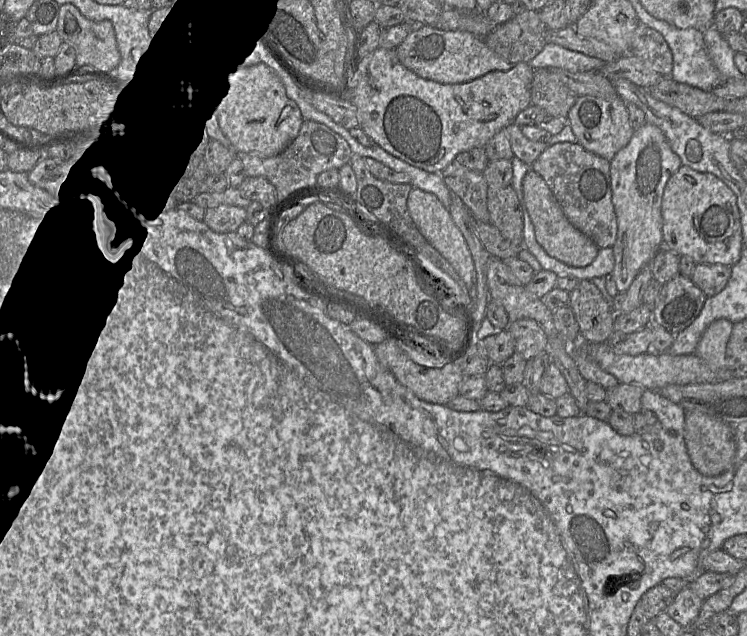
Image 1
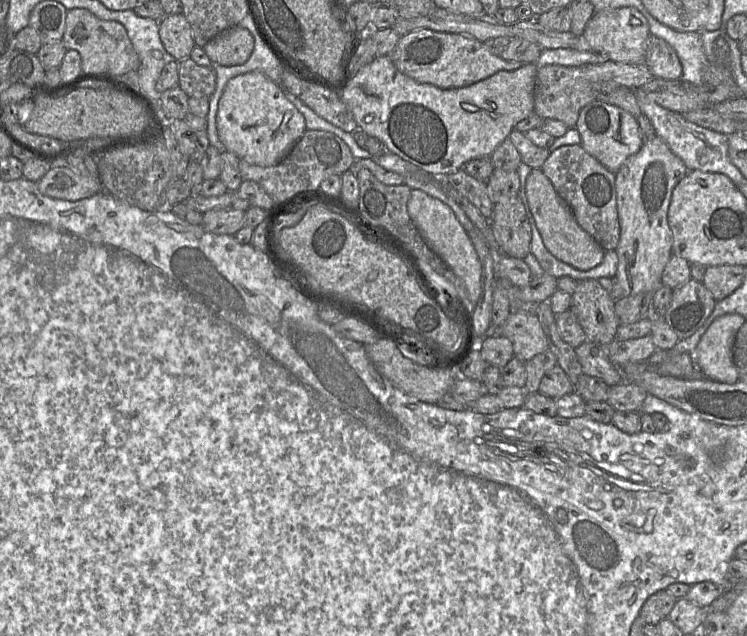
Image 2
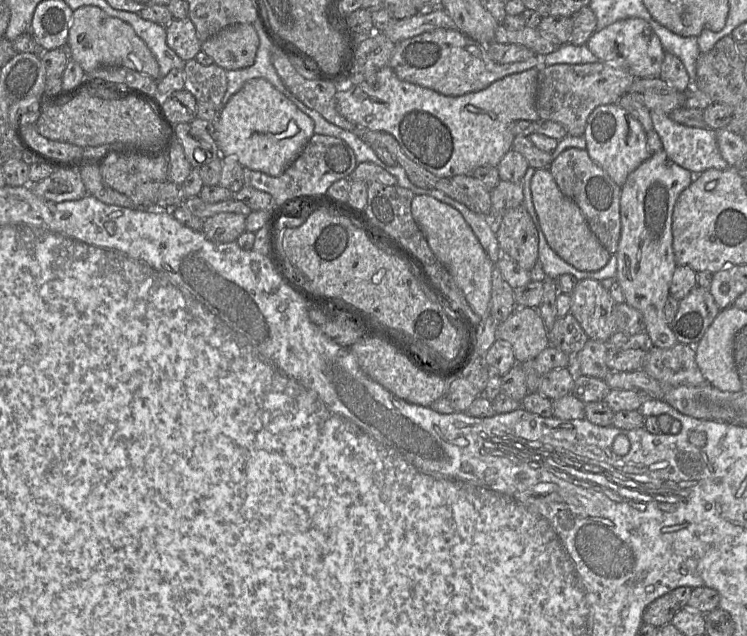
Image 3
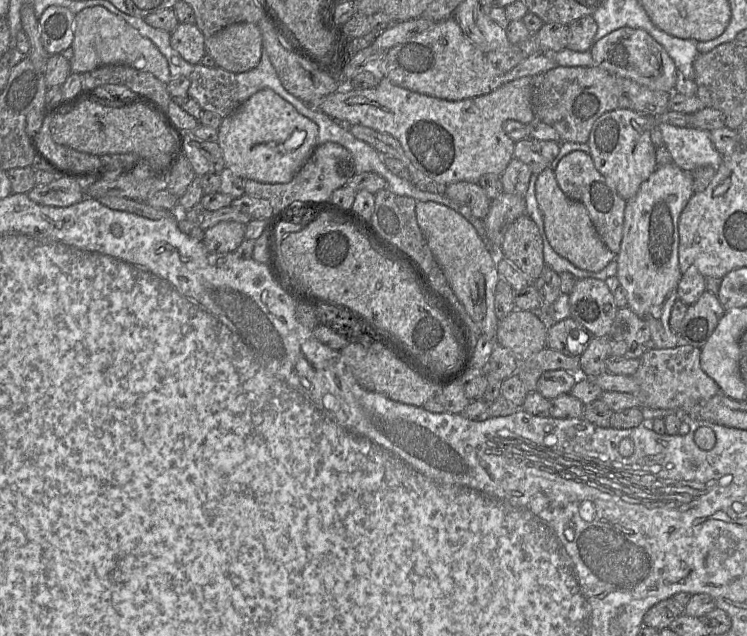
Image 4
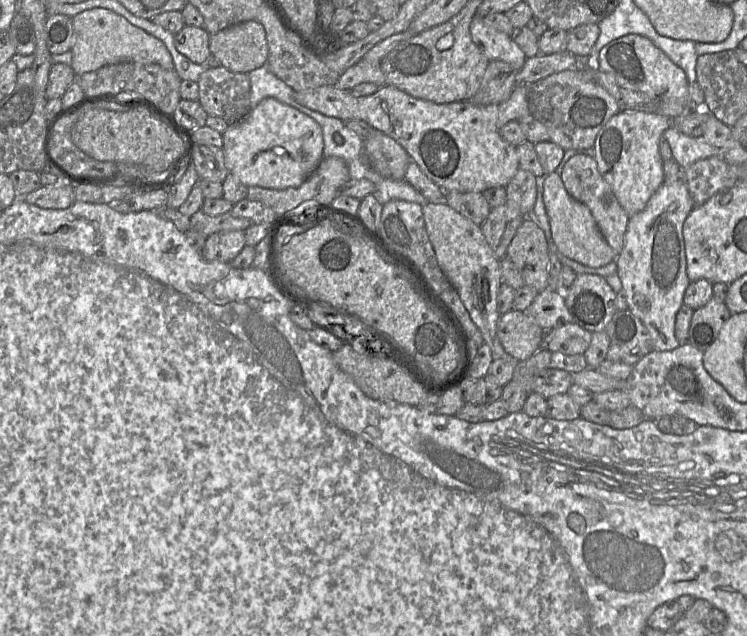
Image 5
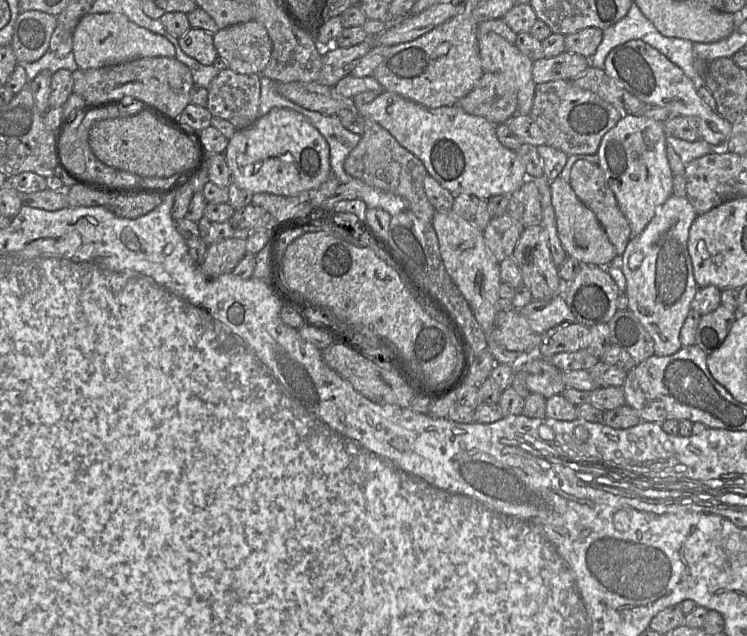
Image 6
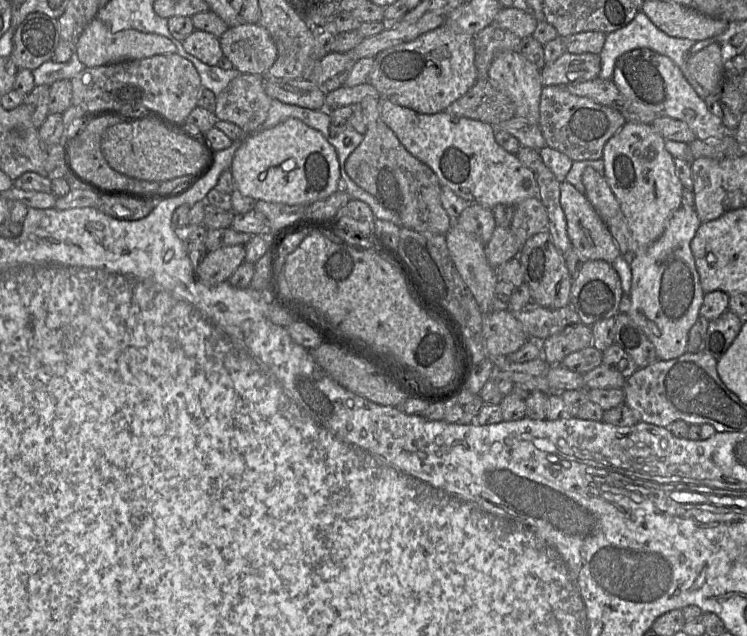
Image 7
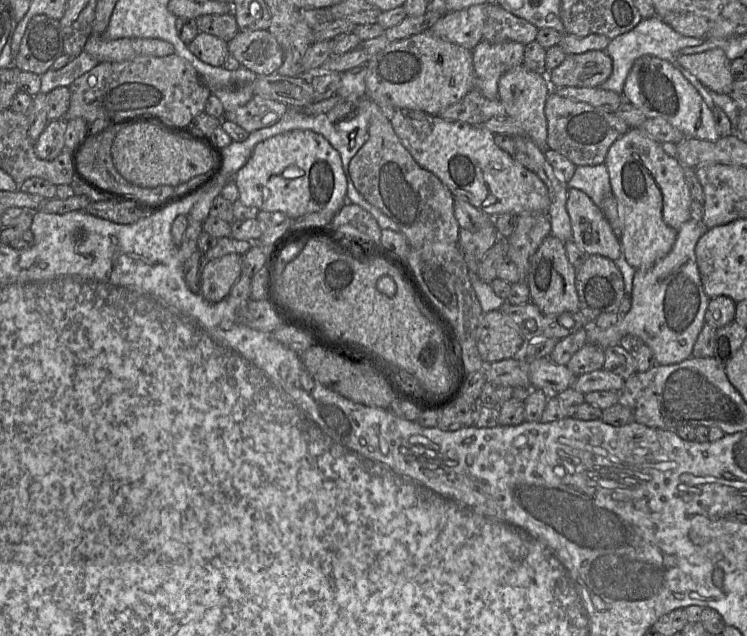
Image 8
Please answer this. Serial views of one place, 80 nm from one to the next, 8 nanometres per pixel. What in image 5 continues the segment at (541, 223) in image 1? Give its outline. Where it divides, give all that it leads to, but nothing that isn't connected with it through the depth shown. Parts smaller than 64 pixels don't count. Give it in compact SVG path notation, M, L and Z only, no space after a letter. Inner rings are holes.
M558 173L545 175L543 202L549 218L552 240L559 252L592 268L603 267L616 260L616 253L601 234L590 209L569 195Z

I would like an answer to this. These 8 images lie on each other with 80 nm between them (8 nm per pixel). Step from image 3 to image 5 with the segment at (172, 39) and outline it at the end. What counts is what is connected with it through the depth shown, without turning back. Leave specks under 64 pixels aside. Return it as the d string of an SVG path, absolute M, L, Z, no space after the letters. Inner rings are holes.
M185 25L174 35L174 45L189 60L196 64L201 64L211 54L209 37L210 34L204 28Z

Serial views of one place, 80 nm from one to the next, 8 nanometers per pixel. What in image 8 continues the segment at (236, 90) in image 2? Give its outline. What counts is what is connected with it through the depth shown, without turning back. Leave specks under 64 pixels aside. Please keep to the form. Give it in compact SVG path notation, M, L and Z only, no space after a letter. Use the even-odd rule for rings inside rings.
M295 129L259 142L233 178L239 200L263 211L279 211L292 219L313 212L337 213L347 202L347 180L339 152L320 134Z

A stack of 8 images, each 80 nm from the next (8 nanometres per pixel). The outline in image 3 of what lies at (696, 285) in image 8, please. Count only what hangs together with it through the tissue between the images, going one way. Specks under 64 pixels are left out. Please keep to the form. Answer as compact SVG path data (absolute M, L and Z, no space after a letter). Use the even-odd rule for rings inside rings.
M661 150L652 154L631 172L621 187L621 236L616 252L616 280L622 288L625 302L641 312L646 327L645 331L650 337L652 346L662 349L671 348L678 343L675 334L666 323L663 310L665 302L670 296L670 283L677 266L672 246L672 214L679 195L691 184L694 177L693 173L673 162L668 158L666 152Z

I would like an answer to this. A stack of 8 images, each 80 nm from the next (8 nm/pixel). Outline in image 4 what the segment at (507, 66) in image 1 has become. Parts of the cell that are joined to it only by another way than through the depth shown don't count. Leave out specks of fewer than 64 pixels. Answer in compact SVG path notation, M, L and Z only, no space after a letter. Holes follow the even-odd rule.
M450 17L434 23L427 30L393 46L386 52L385 77L394 85L419 94L459 101L488 94L504 83L555 68L557 63L550 54L535 53L527 57L507 73L497 70L463 33L458 22Z

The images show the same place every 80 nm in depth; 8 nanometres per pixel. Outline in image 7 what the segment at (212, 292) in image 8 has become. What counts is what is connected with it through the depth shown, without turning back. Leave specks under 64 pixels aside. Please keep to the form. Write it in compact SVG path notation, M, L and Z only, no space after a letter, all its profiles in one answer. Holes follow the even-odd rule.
M233 245L208 251L197 270L197 279L206 286L216 286L229 280L234 271L245 262L245 245Z

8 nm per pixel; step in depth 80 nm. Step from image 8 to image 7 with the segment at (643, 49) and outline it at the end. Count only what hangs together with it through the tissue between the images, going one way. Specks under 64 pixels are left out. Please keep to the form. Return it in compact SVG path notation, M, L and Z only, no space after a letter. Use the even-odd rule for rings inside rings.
M638 10L635 18L627 26L606 34L605 44L599 53L601 59L601 71L599 77L604 80L612 80L615 63L621 55L634 49L648 48L661 55L669 57L679 68L682 68L685 73L693 78L688 69L687 60L691 55L690 49L695 42L696 41L692 39L667 35L656 27L642 10Z

